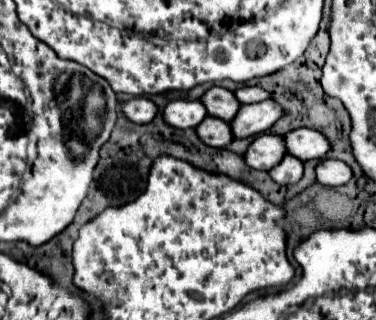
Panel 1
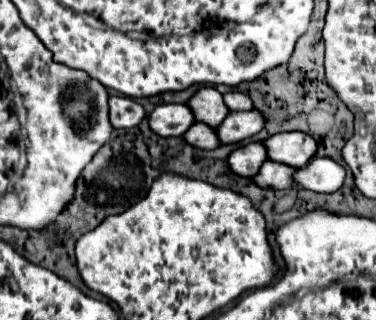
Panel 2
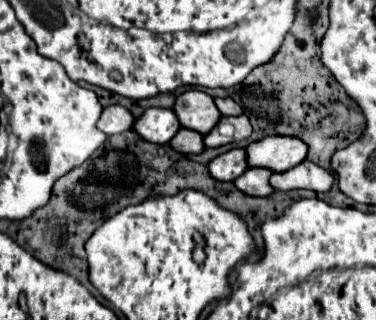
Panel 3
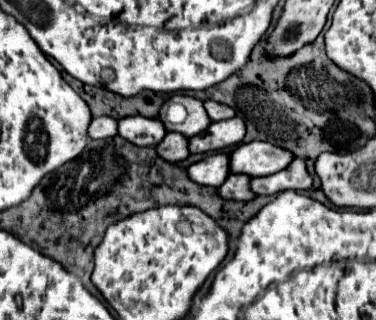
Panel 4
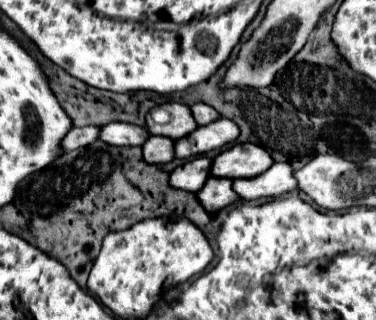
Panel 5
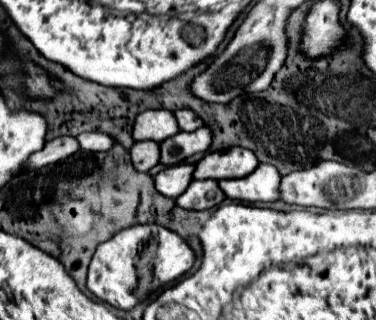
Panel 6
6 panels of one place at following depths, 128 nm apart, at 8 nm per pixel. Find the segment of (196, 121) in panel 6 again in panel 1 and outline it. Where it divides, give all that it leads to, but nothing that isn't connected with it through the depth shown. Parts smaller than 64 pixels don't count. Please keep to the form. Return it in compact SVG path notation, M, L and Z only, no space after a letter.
M244 86L240 90L234 92L236 98L242 102L242 104L252 104L252 102L262 102L266 98L270 98L270 92L260 88L260 86Z

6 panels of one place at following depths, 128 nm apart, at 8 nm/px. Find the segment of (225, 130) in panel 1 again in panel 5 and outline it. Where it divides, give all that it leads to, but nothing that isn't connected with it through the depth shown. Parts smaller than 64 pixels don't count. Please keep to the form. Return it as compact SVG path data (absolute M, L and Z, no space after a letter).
M152 136L144 146L144 160L148 164L166 164L172 162L174 156L174 140L166 136Z

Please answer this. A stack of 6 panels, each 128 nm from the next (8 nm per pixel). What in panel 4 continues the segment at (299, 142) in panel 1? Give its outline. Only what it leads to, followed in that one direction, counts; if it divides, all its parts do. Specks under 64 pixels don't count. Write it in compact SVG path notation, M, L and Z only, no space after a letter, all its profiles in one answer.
M260 140L240 144L230 156L232 156L232 172L240 172L248 176L276 174L294 160L294 154L290 150Z

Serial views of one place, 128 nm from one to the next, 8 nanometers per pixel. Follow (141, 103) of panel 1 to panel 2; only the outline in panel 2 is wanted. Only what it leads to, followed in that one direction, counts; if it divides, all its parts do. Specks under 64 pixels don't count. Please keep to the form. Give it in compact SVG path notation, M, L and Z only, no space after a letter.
M112 96L110 98L110 122L114 128L134 128L146 118L146 110L132 98Z

